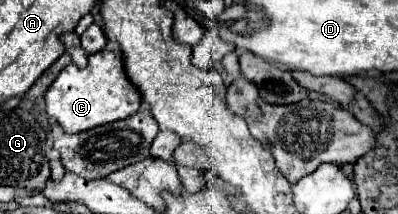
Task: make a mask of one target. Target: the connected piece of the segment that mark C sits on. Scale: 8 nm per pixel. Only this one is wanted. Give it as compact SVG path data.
M100 50L88 56L88 66L82 70L76 64L68 64L44 94L46 114L54 118L66 132L78 134L114 120L122 120L138 112L140 92L130 82L120 50Z

